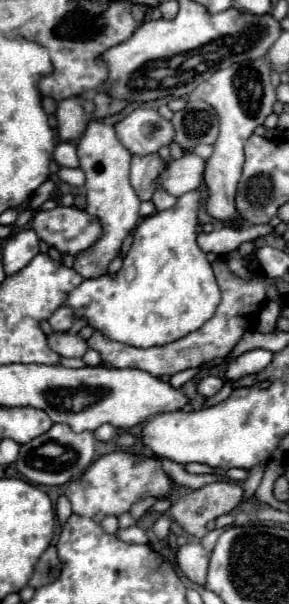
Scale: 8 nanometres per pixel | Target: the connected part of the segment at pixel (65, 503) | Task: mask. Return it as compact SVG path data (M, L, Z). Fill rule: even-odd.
M60 495L58 503L56 503L56 513L58 513L58 519L60 519L60 523L62 523L62 525L64 525L64 523L70 519L70 515L72 515L70 501L68 501L64 495Z

